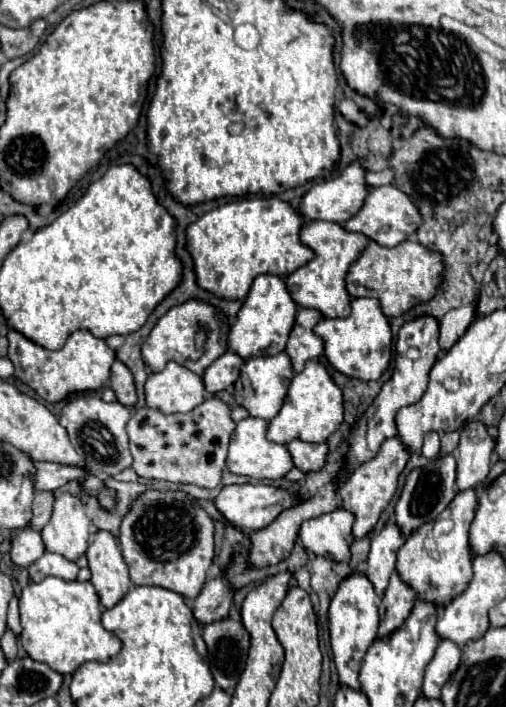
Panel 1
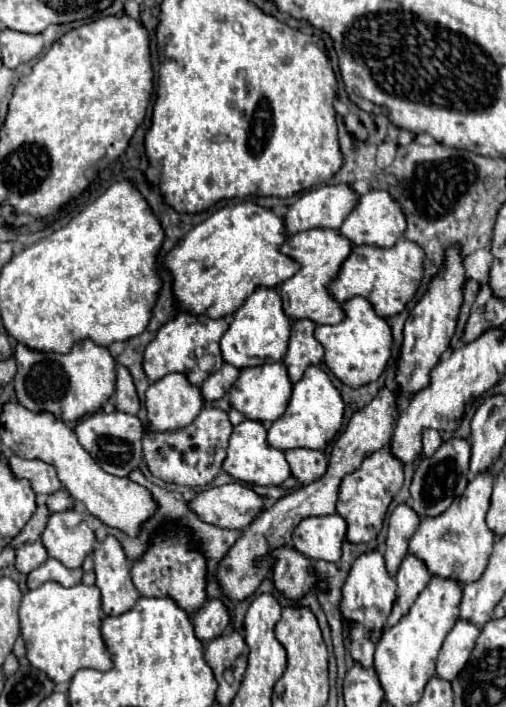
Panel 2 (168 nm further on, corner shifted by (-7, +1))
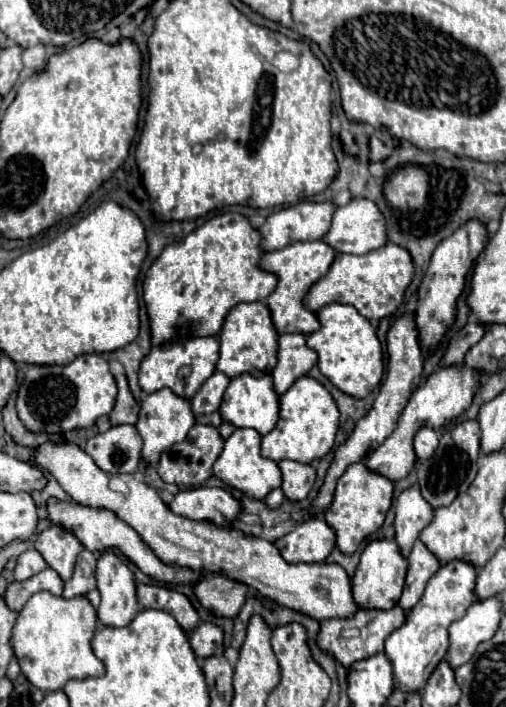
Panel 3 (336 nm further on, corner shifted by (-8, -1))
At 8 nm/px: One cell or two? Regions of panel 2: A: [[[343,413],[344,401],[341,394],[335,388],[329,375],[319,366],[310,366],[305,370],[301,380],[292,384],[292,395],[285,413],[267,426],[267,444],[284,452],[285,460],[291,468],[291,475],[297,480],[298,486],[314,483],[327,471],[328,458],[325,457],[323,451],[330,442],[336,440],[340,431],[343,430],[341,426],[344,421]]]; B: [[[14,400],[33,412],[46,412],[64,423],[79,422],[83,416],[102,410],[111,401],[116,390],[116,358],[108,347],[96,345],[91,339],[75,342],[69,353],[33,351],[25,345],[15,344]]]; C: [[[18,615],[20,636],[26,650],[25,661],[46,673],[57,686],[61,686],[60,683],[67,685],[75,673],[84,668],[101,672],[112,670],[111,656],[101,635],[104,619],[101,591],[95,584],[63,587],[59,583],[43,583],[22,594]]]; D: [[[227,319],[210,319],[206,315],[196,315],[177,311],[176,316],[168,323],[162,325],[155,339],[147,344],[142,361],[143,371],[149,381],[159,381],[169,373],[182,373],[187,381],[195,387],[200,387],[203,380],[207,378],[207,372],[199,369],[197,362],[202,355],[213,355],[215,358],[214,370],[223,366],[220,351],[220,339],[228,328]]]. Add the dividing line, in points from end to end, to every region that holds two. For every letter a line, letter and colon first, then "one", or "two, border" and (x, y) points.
A: two, border (283, 451), (288, 448), (304, 447), (318, 449), (322, 452)
B: one
C: one
D: one

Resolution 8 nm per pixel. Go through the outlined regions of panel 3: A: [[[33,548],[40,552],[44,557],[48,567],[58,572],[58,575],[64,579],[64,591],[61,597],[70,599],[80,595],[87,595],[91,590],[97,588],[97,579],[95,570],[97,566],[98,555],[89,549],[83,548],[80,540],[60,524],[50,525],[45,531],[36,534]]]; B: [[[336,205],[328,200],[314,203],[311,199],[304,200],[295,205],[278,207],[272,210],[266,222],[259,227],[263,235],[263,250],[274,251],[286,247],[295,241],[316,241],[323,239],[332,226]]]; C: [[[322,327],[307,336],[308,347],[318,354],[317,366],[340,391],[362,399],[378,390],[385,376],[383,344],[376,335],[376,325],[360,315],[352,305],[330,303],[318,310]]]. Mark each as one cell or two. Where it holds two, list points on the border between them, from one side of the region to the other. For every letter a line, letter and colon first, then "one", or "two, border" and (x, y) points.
A: two, border (83, 548), (77, 555), (71, 576), (64, 581)
B: one
C: one

